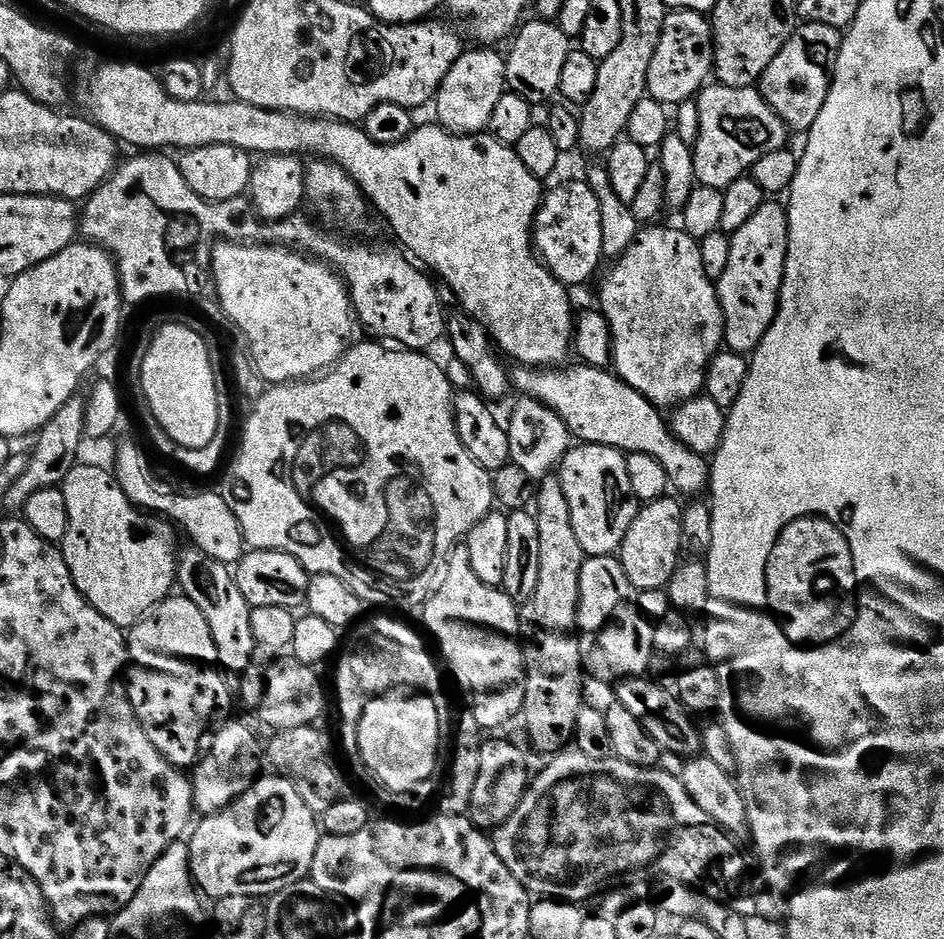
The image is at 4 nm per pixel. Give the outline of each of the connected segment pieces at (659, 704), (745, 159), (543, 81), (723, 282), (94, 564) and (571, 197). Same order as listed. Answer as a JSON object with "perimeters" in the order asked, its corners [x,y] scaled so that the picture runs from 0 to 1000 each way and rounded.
{"perimeters":[[[[671,722],[658,724],[651,729],[651,749],[663,752],[672,765],[693,786],[693,790],[704,801],[713,801],[726,807],[740,805],[745,802],[745,786],[743,772],[737,772],[734,759],[726,754],[719,740],[713,734],[690,722]]],[[[754,87],[736,103],[736,111],[737,128],[742,131],[733,160],[738,197],[772,200],[782,188],[796,184],[803,168],[828,160],[836,152],[837,137],[820,121],[804,93],[779,94]]],[[[571,19],[561,21],[546,35],[541,44],[542,52],[536,55],[534,84],[541,97],[548,98],[566,113],[572,113],[593,97],[595,70],[604,54],[604,39],[595,36],[592,24]]],[[[810,215],[781,247],[773,251],[773,280],[769,283],[769,292],[758,302],[758,312],[763,314],[763,325],[767,335],[767,366],[770,374],[796,377],[807,364],[807,360],[816,351],[822,332],[826,328],[826,310],[833,288],[835,274],[835,228],[829,216]]],[[[82,493],[78,501],[70,505],[66,519],[70,530],[70,543],[74,547],[74,560],[70,564],[70,573],[66,576],[66,587],[70,603],[78,616],[78,624],[93,638],[95,645],[104,650],[104,654],[121,662],[121,667],[138,671],[166,643],[177,639],[188,625],[188,563],[177,553],[158,547],[140,537],[123,514],[119,503]]],[[[618,191],[593,196],[572,214],[566,240],[566,263],[576,282],[599,305],[619,302],[641,276],[638,266],[638,224],[629,202]]]]}

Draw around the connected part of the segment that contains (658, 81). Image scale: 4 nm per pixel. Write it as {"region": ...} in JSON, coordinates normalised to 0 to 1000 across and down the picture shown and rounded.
{"region":[[[709,12],[703,18],[701,28],[701,40],[697,45],[697,53],[693,53],[693,62],[689,66],[686,76],[685,101],[698,111],[713,113],[712,111],[725,111],[734,105],[751,88],[756,73],[756,49],[754,48],[754,22],[744,13],[717,13]]]}

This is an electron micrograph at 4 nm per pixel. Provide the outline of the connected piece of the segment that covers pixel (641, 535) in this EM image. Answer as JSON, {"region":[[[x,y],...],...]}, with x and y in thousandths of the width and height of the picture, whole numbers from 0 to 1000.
{"region":[[[712,531],[685,534],[672,552],[667,564],[663,564],[663,573],[659,577],[655,594],[663,607],[663,616],[667,616],[675,628],[707,626],[710,616],[722,600],[720,579],[722,584],[727,575],[722,564],[725,541],[719,537],[719,531]]]}

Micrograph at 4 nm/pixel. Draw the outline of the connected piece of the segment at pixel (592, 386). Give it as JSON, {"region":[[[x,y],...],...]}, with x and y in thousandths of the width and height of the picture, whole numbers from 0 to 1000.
{"region":[[[547,390],[541,393],[540,405],[548,419],[572,426],[587,436],[611,470],[646,475],[662,483],[689,483],[689,488],[697,488],[701,501],[706,501],[709,517],[715,523],[717,520],[721,529],[740,529],[737,527],[752,515],[751,491],[727,476],[713,462],[709,448],[699,444],[702,443],[700,436],[668,413],[662,405],[639,392],[613,391],[570,393]]]}

